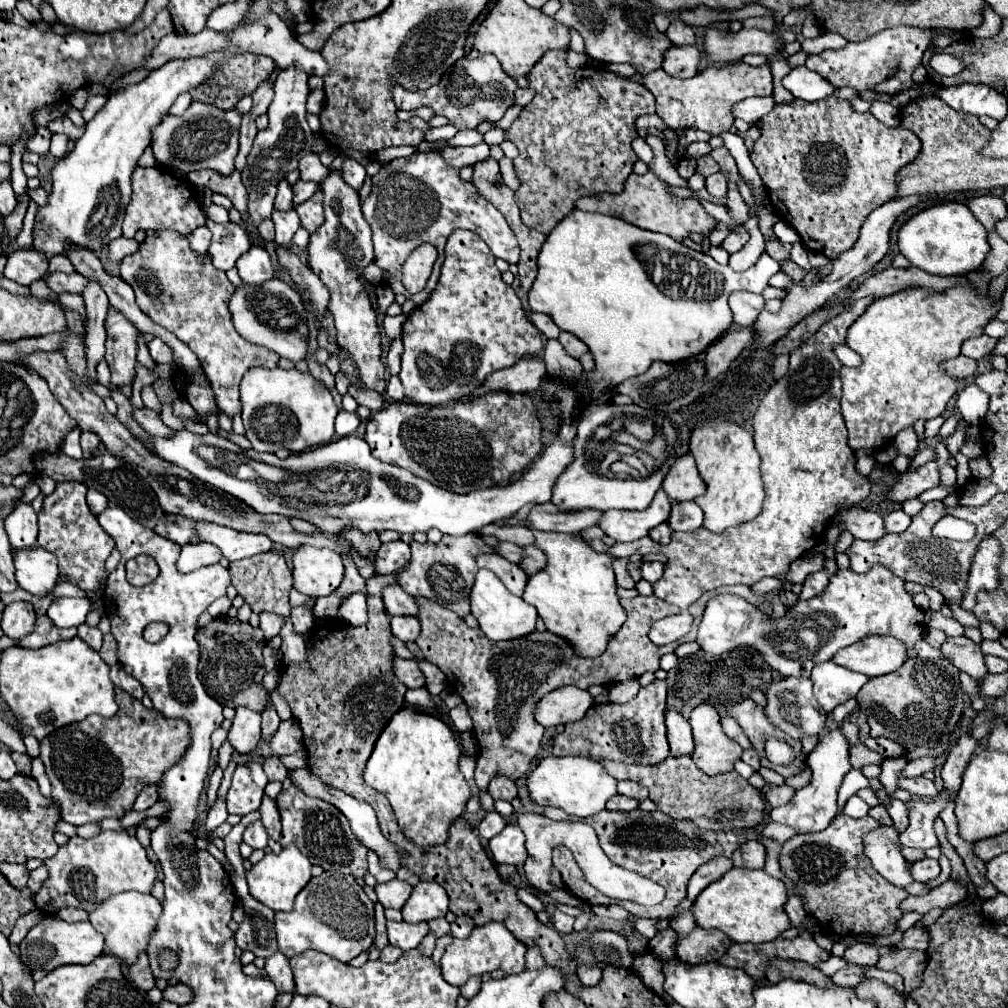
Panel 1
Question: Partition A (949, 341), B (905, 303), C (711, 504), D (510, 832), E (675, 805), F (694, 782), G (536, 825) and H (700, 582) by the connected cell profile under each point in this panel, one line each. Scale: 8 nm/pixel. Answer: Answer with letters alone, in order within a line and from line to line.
A B
C
D
E F
G
H

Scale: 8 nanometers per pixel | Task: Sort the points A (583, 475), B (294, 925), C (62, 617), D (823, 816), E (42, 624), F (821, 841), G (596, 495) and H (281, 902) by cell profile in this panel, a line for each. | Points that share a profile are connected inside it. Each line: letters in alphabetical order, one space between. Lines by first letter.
A G
B
C
D
E
F
H

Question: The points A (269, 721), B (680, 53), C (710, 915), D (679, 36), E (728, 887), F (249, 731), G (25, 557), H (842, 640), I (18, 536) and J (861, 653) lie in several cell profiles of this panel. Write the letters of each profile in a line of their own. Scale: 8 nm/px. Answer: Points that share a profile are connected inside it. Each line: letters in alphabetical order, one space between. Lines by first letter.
A
B
C E
D
F
G
H
I
J

